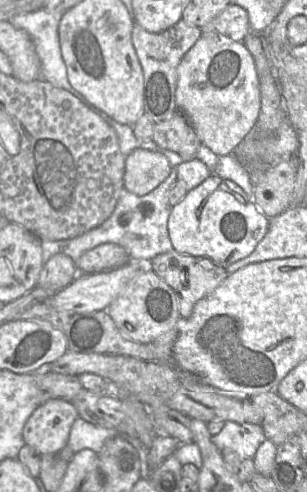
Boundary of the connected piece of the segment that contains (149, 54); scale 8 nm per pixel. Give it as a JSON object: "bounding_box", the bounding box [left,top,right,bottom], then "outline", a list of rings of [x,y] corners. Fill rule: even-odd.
{"bounding_box":[131,20,202,124],"outline":[[[180,20],[160,33],[150,33],[134,25],[131,40],[140,62],[144,78],[144,111],[155,124],[171,118],[178,112],[176,105],[177,67],[184,55],[202,36],[202,30]]]}

